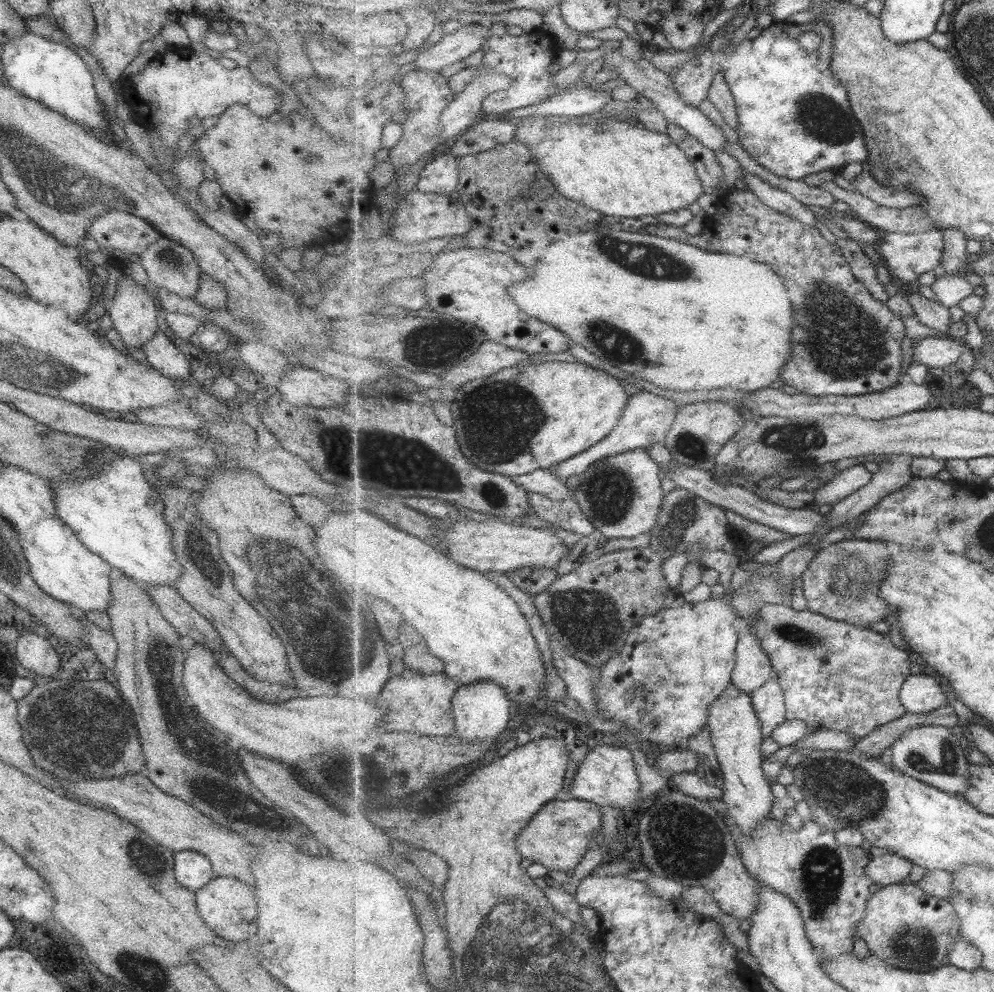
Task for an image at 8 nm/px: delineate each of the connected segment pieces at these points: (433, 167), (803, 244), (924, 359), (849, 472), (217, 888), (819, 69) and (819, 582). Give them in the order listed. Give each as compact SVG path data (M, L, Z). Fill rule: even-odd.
M445 152L423 170L416 190L424 193L455 195L460 183L459 157Z
M747 187L745 191L733 190L728 193L729 201L728 207L720 207L718 206L717 212L714 215L711 215L705 219L703 223L703 229L698 235L692 236L691 234L687 234L685 230L683 230L682 226L677 227L677 224L673 226L669 226L669 224L665 223L657 223L655 226L651 224L651 226L645 226L645 232L648 235L655 235L663 238L670 238L675 240L680 240L686 243L691 243L693 246L697 246L703 250L714 251L717 253L729 253L735 254L737 256L747 257L751 260L757 260L757 262L765 262L769 266L772 266L772 269L775 272L789 272L785 273L785 276L781 276L781 278L786 282L786 287L790 290L790 299L793 302L795 308L795 332L793 332L793 346L792 353L788 363L785 367L782 368L782 373L780 374L780 380L784 381L789 386L798 389L802 394L809 394L809 396L861 396L863 394L873 394L873 392L877 393L879 391L885 390L886 388L894 387L898 385L902 381L907 381L907 373L901 375L901 368L903 368L903 360L905 360L905 352L903 352L903 342L905 342L907 334L907 328L905 328L905 322L899 315L893 313L889 308L879 302L873 295L872 292L860 281L856 280L855 276L851 273L851 266L849 266L849 262L841 255L841 250L835 243L828 242L821 236L819 230L814 226L808 226L803 224L803 222L799 222L796 218L792 216L783 214L774 210L773 207L769 207L765 204L762 199L758 197L750 188Z
M925 337L912 346L912 362L920 362L929 368L946 369L967 350L962 340Z
M862 464L845 469L834 475L831 482L816 490L815 504L812 506L836 505L867 486L873 478L874 474L871 474Z
M213 877L194 892L194 902L197 914L217 936L233 943L254 939L259 924L253 887L235 878Z
M775 21L769 27L763 28L757 38L744 39L730 53L723 53L720 49L713 53L707 48L701 48L696 56L671 76L679 94L691 106L699 107L708 99L716 74L723 73L737 102L741 127L740 143L750 156L767 170L793 180L803 180L805 176L823 170L835 170L840 173L844 166L853 162L865 164L870 160L864 126L861 126L861 121L855 116L848 90L831 71L835 58L834 30L831 30L831 26L820 27L823 32L823 44L815 52L807 52L798 41L804 32L815 28L817 25L811 22L797 25Z
M855 538L823 547L814 556L809 568L801 575L807 609L827 615L827 618L838 619L860 627L885 620L893 608L886 600L883 600L880 588L886 579L886 570L888 570L890 560L892 560L892 551L883 541Z

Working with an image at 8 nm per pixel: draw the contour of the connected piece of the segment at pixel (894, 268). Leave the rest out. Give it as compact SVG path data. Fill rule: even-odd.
M935 228L927 232L917 234L901 234L883 232L883 237L879 242L877 252L887 264L887 268L895 284L901 284L905 288L917 286L917 278L925 272L935 270L941 266L946 248L943 229Z

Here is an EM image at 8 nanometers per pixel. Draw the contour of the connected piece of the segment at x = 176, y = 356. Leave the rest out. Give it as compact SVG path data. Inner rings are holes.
M159 330L140 346L148 365L173 381L191 380L190 366L184 354Z

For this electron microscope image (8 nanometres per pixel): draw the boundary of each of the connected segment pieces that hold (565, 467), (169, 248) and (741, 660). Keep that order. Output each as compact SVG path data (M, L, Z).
M641 391L641 394L635 394L627 403L627 409L623 411L621 423L615 430L611 432L602 442L591 446L584 450L581 454L577 454L573 458L568 458L566 462L559 464L557 468L557 478L559 482L566 482L570 476L579 476L589 469L591 464L595 464L597 460L601 461L606 456L614 454L623 454L635 449L649 448L657 443L665 442L665 438L671 427L675 423L680 404L669 398L661 398L655 396L651 392Z
M159 237L139 255L150 287L164 288L190 300L199 284L199 267L193 255L174 240Z
M741 625L739 631L732 682L739 690L753 694L767 684L775 670L770 655L764 651L755 632L746 625Z

